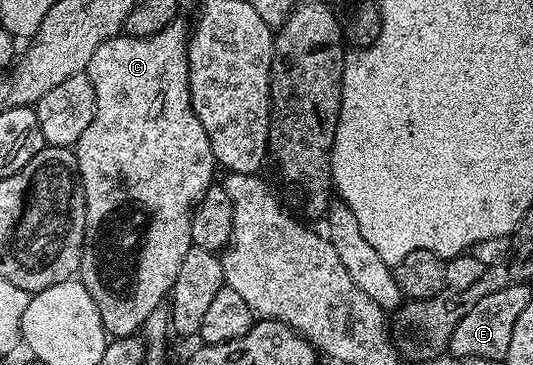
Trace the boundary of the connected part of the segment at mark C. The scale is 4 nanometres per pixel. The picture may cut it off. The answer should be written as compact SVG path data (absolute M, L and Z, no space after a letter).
M177 21L166 25L162 33L154 33L154 37L134 37L123 33L116 35L112 39L107 39L98 49L94 49L94 57L90 57L88 70L86 72L88 80L94 85L94 97L96 98L96 112L94 121L86 125L82 137L78 137L75 145L76 160L80 170L80 180L84 190L84 200L86 201L86 229L84 230L83 255L80 258L80 269L78 277L84 284L84 288L94 297L94 305L98 305L98 313L102 317L102 325L109 336L117 339L126 339L135 336L143 328L146 317L150 313L161 308L163 301L169 296L174 281L177 280L179 269L182 267L182 260L186 257L188 248L193 246L192 238L192 212L199 200L204 198L204 194L209 187L213 186L212 179L218 172L218 164L214 153L210 149L210 137L206 137L206 129L202 129L202 121L192 108L190 101L190 85L188 84L188 40L190 38L190 27Z

